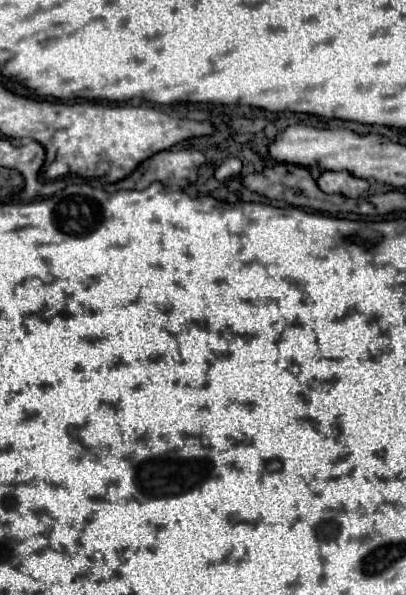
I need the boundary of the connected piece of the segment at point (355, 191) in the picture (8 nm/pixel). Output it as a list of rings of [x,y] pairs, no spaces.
[[[325,171],[317,179],[317,185],[323,193],[345,197],[361,197],[369,191],[369,183],[365,179],[357,179],[347,171]]]

